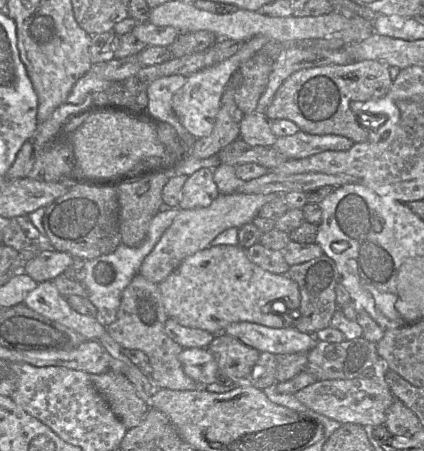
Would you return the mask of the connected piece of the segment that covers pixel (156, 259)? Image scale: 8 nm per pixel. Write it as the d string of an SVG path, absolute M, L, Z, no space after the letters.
M284 193L269 194L219 194L206 208L180 209L172 224L163 233L153 250L145 257L140 266L139 274L150 282L159 284L175 271L182 261L198 251L206 249L212 241L229 228L241 228L251 223L257 217L263 205L269 203Z

